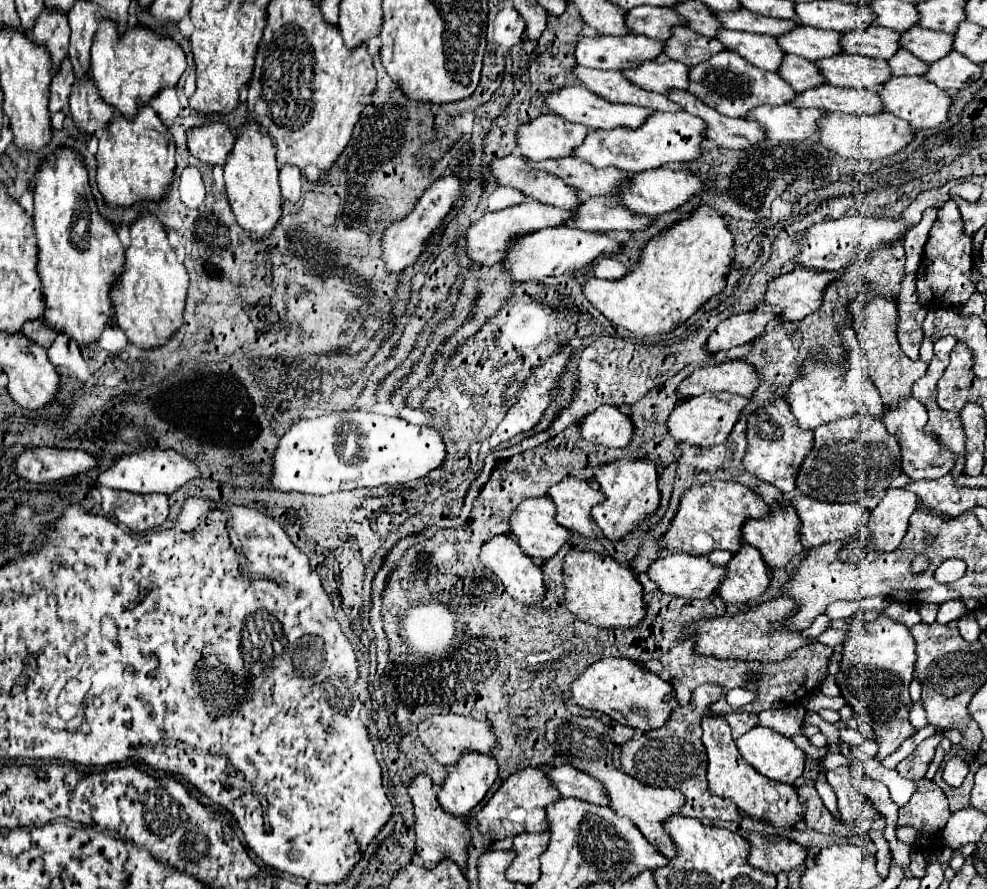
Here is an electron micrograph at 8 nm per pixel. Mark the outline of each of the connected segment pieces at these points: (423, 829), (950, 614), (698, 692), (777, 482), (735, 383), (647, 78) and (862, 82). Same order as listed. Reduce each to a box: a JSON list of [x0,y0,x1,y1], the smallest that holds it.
[[407,774,471,872],[937,600,969,624],[621,684,739,822],[743,398,813,492],[677,362,757,398],[623,54,689,94],[815,54,891,88]]

